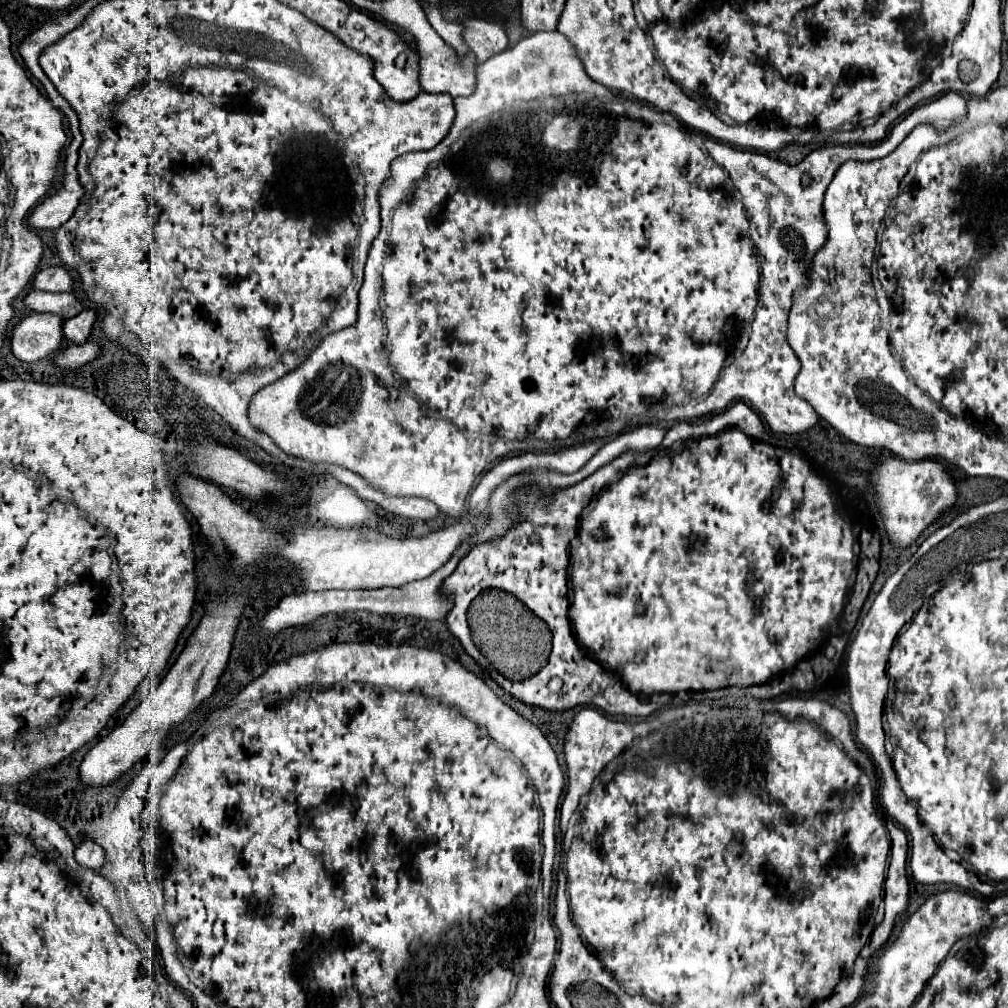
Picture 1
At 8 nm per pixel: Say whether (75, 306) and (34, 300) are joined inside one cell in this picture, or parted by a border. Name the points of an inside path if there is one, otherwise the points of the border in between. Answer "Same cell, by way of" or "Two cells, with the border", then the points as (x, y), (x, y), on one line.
Same cell, by way of (55, 302)

